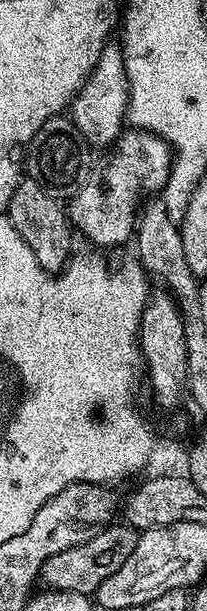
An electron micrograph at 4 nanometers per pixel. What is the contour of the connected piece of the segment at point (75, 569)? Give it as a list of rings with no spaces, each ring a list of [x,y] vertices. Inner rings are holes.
[[[110,524],[98,530],[95,536],[91,536],[91,540],[51,556],[51,560],[47,560],[45,567],[41,569],[40,585],[43,584],[42,587],[51,590],[92,595],[99,588],[99,584],[103,584],[103,580],[107,580],[107,576],[117,571],[123,565],[123,560],[131,556],[137,543],[138,531],[128,524],[117,525]]]

